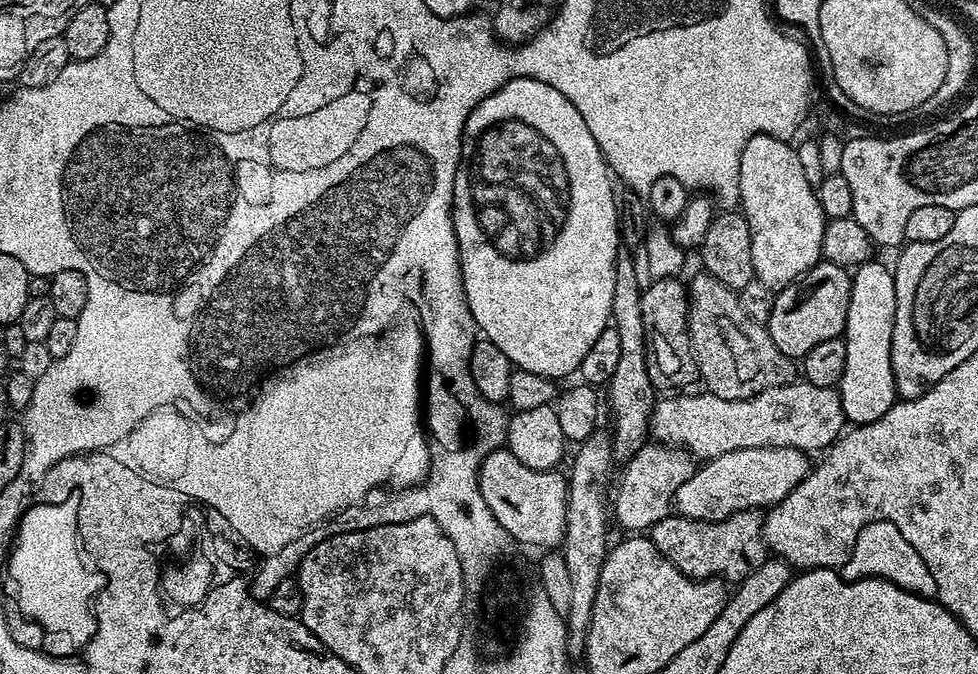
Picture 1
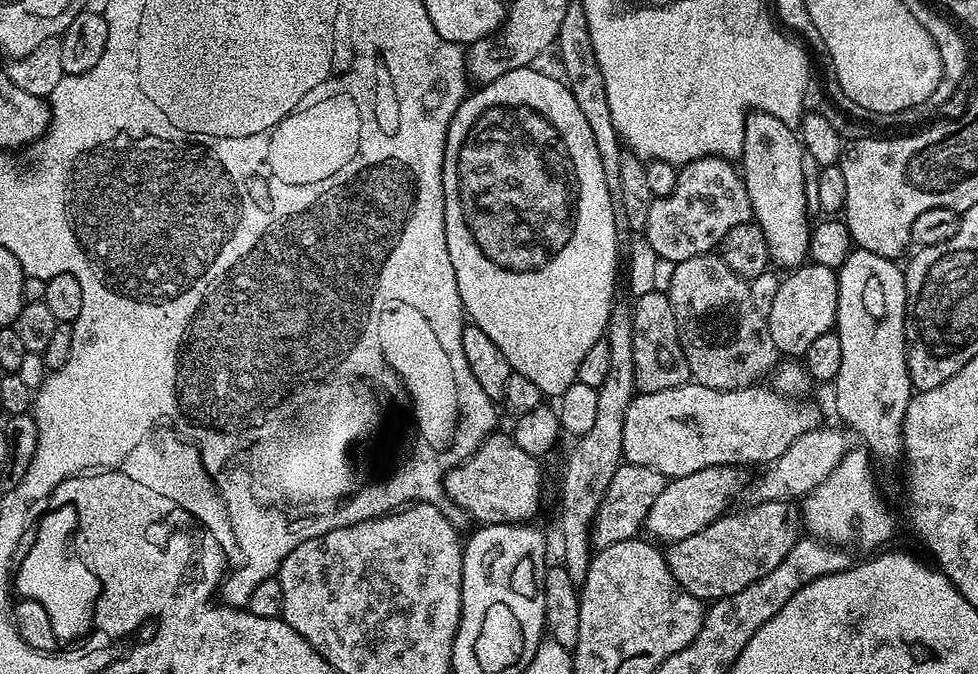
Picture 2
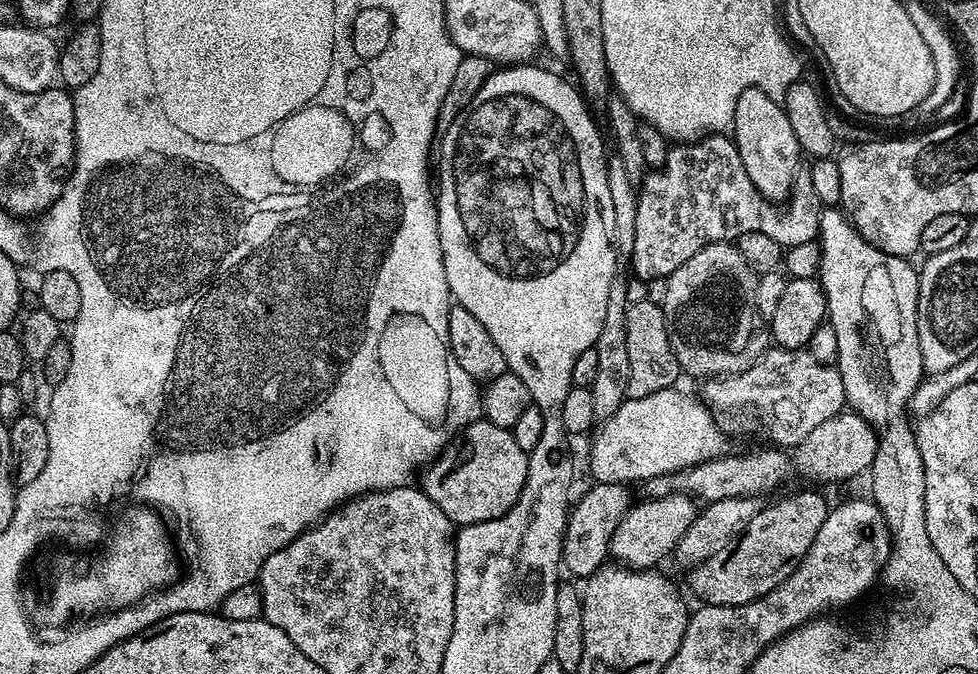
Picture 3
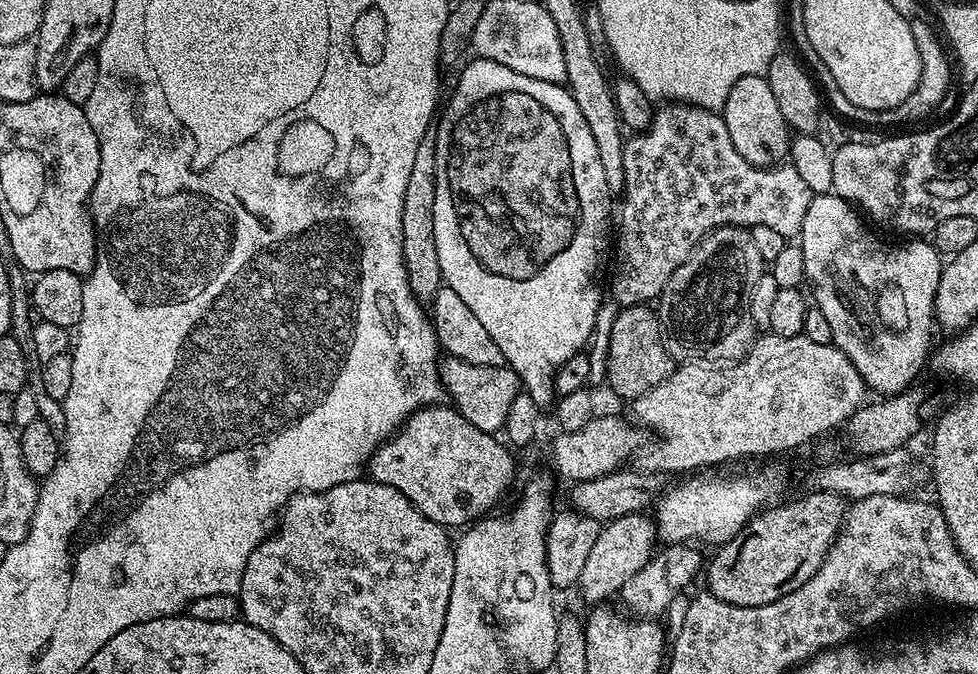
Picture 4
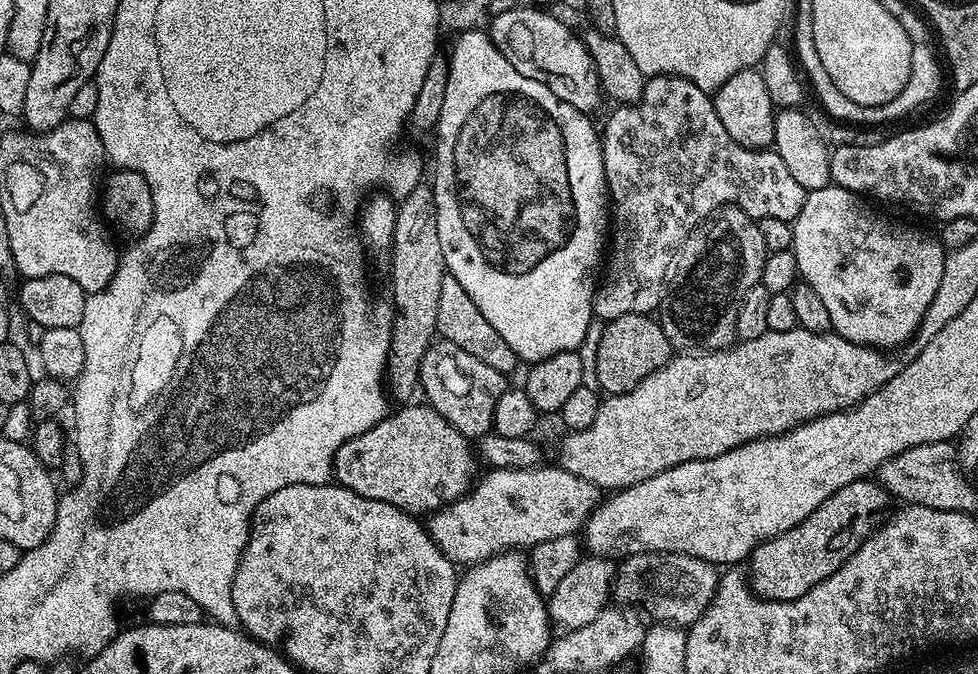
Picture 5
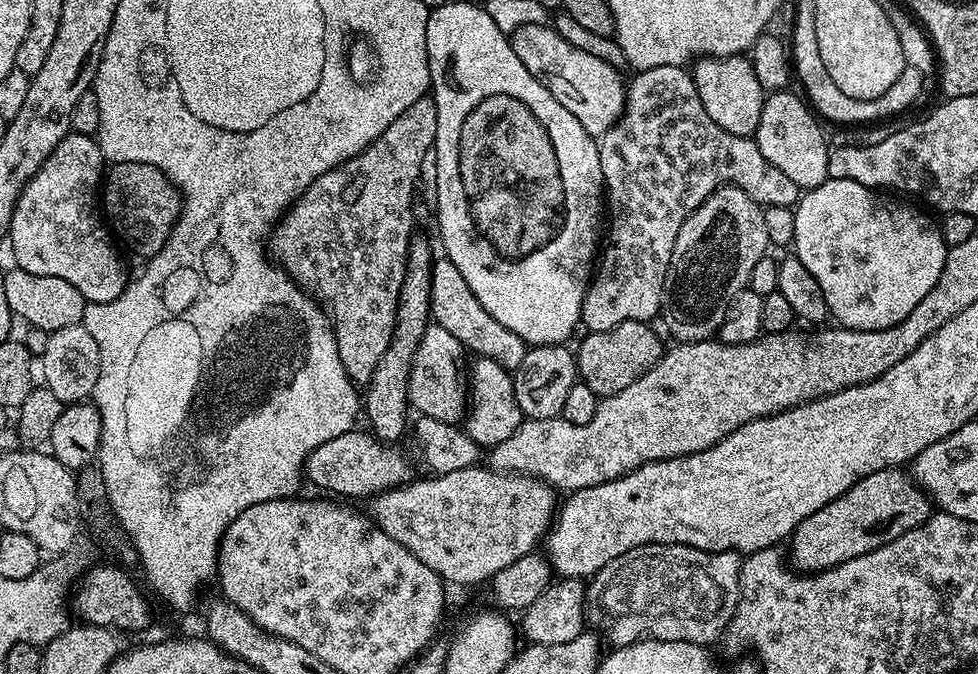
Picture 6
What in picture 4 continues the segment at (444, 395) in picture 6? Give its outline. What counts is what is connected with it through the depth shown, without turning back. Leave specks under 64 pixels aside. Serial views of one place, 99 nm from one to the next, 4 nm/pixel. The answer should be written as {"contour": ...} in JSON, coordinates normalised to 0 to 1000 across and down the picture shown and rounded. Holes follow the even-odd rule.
{"contour":[[[455,527],[449,536],[450,567],[454,573],[457,592],[464,601],[466,610],[481,626],[481,632],[489,632],[489,638],[494,641],[510,642],[517,626],[517,617],[521,614],[521,602],[526,598],[526,591],[530,591],[534,580],[534,571],[530,555],[521,545],[502,546],[501,543],[485,543],[481,537],[472,537],[468,531]]]}

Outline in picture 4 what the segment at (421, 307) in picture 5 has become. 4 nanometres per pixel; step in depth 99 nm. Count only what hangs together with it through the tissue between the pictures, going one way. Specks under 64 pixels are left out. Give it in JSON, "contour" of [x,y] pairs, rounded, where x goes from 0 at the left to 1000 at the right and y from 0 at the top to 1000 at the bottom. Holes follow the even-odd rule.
{"contour":[[[438,190],[423,228],[422,251],[412,295],[412,383],[417,417],[426,444],[440,445],[452,424],[451,396],[448,395],[447,361],[444,359],[444,292],[447,258],[447,196]]]}

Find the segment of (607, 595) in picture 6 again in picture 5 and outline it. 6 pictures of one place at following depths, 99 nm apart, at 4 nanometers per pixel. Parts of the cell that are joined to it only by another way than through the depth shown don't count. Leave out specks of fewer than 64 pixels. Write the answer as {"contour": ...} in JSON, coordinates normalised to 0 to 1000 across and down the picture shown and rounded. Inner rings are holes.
{"contour":[[[647,819],[633,832],[624,878],[635,898],[653,899],[668,921],[707,929],[730,887],[733,865],[733,838],[718,828],[692,819]]]}

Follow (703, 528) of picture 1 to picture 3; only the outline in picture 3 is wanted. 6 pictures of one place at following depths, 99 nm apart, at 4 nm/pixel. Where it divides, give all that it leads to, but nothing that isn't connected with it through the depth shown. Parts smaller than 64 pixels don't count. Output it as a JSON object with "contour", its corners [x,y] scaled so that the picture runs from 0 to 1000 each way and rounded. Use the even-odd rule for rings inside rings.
{"contour":[[[814,730],[811,736],[787,749],[786,754],[785,749],[778,752],[777,760],[771,763],[771,769],[767,769],[765,779],[744,812],[734,816],[734,822],[722,828],[702,850],[703,866],[708,871],[709,881],[716,893],[730,899],[759,899],[779,887],[787,875],[794,872],[816,841],[818,829],[826,820],[832,798],[836,795],[840,774],[845,774],[848,752],[848,743],[843,743],[834,730]]]}

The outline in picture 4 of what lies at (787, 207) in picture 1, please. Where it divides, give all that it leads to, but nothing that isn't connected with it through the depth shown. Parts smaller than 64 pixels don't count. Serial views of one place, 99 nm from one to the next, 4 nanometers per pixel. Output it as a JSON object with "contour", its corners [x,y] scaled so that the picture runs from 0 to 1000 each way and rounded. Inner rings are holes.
{"contour":[[[781,113],[755,116],[755,122],[746,128],[738,171],[742,193],[746,193],[751,223],[755,223],[755,228],[759,228],[759,234],[763,234],[763,240],[772,249],[791,249],[807,236],[808,191],[804,175],[800,175],[800,163],[796,163],[796,150],[791,147]]]}

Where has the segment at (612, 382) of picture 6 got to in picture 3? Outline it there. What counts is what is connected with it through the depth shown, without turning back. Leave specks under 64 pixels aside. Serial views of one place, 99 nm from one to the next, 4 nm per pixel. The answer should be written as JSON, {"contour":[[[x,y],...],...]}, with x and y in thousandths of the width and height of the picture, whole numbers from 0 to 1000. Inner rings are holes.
{"contour":[[[655,442],[655,445],[647,444],[643,450],[642,458],[640,460],[640,521],[641,530],[644,537],[644,555],[643,555],[643,570],[641,592],[647,593],[648,591],[661,591],[661,585],[673,585],[673,579],[681,579],[682,576],[688,574],[692,568],[691,562],[697,558],[697,547],[693,531],[689,525],[689,519],[685,513],[685,501],[683,500],[683,491],[681,490],[681,478],[679,476],[679,458],[674,451],[670,451],[669,447],[662,442]]]}

